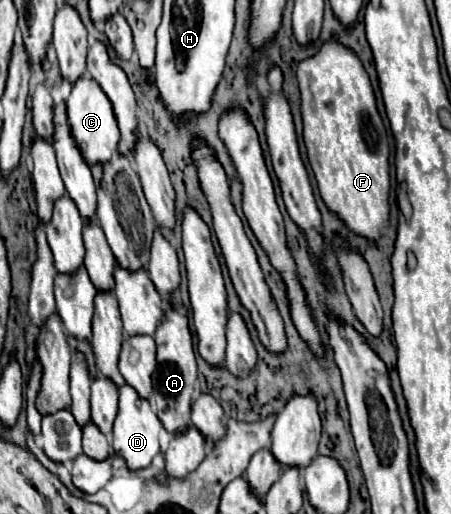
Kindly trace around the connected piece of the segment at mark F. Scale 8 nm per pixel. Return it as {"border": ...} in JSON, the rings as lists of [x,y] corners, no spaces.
{"border":[[[335,40],[323,44],[323,48],[309,60],[303,60],[297,68],[297,80],[301,88],[301,112],[303,112],[303,138],[309,154],[311,168],[315,172],[321,198],[325,206],[337,214],[345,226],[357,236],[377,242],[383,228],[389,224],[389,144],[387,132],[377,112],[375,94],[361,60]]]}

